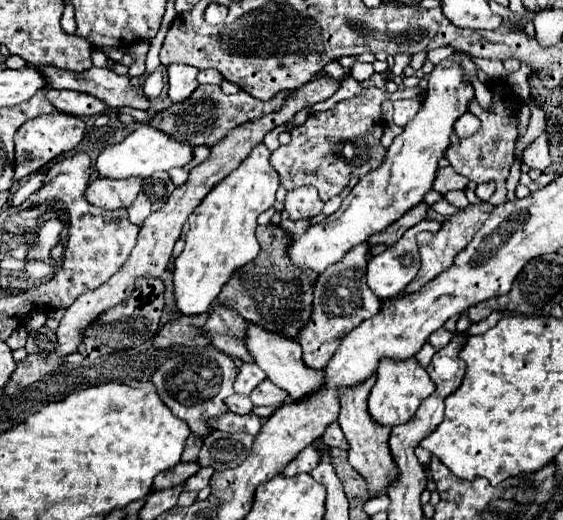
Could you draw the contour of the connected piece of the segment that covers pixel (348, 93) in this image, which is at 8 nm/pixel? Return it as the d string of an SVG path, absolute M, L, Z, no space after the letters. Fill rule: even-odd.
M345 75L345 77L343 77L341 87L337 89L337 93L335 93L333 97L329 97L327 101L323 101L323 103L315 103L315 105L311 107L311 113L313 113L313 111L325 111L325 109L331 109L335 103L339 103L339 101L343 101L343 99L349 99L349 97L359 95L359 91L363 91L361 81L357 81L353 75Z

